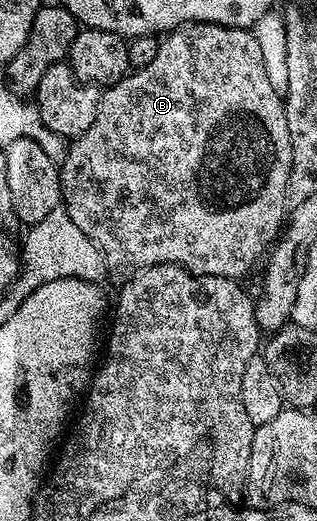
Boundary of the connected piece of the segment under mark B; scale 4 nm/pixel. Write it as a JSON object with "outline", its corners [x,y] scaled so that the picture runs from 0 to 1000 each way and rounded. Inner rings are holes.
{"outline":[[[574,46],[552,54],[546,61],[521,63],[508,71],[492,111],[467,119],[467,127],[426,131],[379,157],[325,167],[319,171],[322,186],[303,203],[303,226],[265,257],[230,263],[227,274],[211,282],[208,299],[189,309],[189,336],[196,340],[196,392],[208,407],[221,413],[227,426],[252,438],[322,484],[334,499],[338,524],[353,532],[385,530],[407,534],[448,514],[492,511],[495,507],[562,507],[574,514],[590,514],[621,530],[703,530],[722,537],[760,539],[763,530],[776,530],[801,514],[801,505],[823,501],[842,486],[845,474],[871,461],[896,434],[896,424],[909,415],[909,370],[915,365],[915,328],[921,326],[921,265],[909,257],[909,226],[902,225],[902,202],[893,186],[877,184],[858,173],[855,159],[845,157],[842,136],[833,131],[833,109],[820,100],[820,86],[801,71],[798,60],[782,54],[722,54],[691,46]]]}

